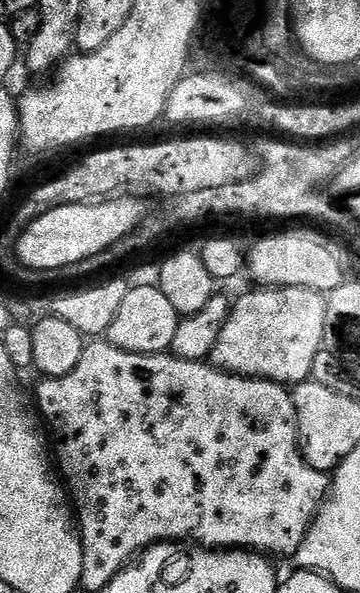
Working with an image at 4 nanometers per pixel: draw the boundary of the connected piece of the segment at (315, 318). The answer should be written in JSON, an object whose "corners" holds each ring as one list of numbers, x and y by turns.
{"corners":[[253,287,250,293,242,295,238,301,232,302,227,321,219,331,219,339,213,348,211,364,215,369,221,369,225,373,233,373,237,377,255,377,262,381,275,381,278,383,296,383,310,380,314,370,316,356,319,355,325,343,325,302,326,298,316,289,304,289,303,287]]}

